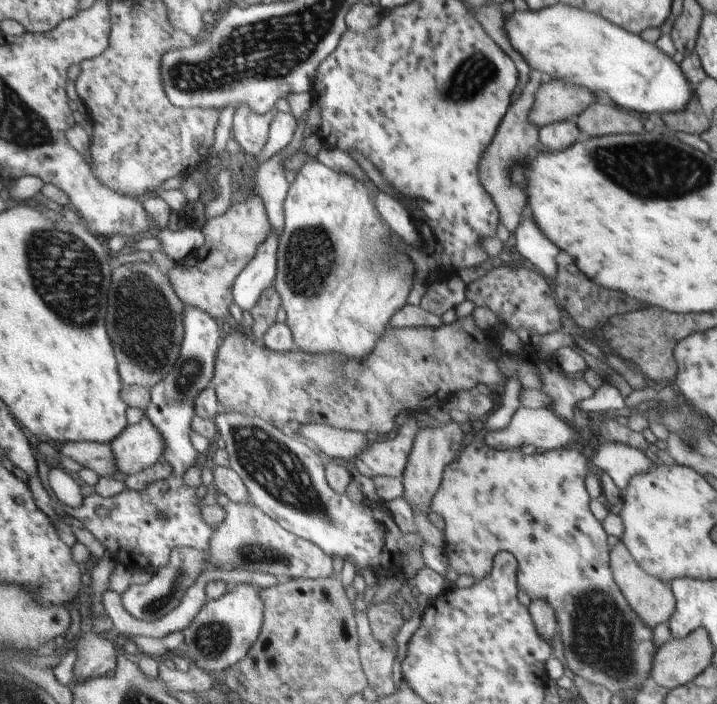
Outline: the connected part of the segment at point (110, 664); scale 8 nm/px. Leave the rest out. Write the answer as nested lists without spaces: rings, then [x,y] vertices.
[[[89,632],[76,642],[76,681],[109,675],[117,668],[117,650],[113,640],[107,640],[99,636],[99,633]]]

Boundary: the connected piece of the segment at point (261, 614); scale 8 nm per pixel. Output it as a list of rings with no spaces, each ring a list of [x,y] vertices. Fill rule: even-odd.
[[[240,584],[233,592],[207,601],[193,624],[184,630],[185,659],[193,661],[211,676],[224,675],[228,668],[240,663],[249,654],[264,627],[266,604],[261,600],[259,590],[257,585]]]

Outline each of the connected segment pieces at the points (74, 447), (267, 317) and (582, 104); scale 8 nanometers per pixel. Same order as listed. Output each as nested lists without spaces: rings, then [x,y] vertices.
[[[67,441],[62,444],[59,452],[82,467],[89,468],[100,478],[112,477],[117,470],[116,459],[109,442]]]
[[[271,286],[263,292],[263,296],[257,302],[257,306],[251,310],[254,324],[252,330],[257,340],[261,340],[260,344],[266,344],[264,341],[265,333],[275,323],[277,323],[277,314],[284,301],[281,294],[277,292],[275,286]]]
[[[551,80],[541,84],[535,96],[535,106],[529,113],[529,121],[537,128],[567,118],[587,110],[595,103],[595,96],[589,89],[565,84],[562,80]]]

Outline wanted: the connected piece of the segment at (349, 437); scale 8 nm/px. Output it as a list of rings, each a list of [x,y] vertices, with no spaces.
[[[324,422],[302,425],[300,433],[303,439],[310,440],[321,452],[330,458],[352,460],[363,452],[367,438],[362,433],[344,428],[330,427]]]

